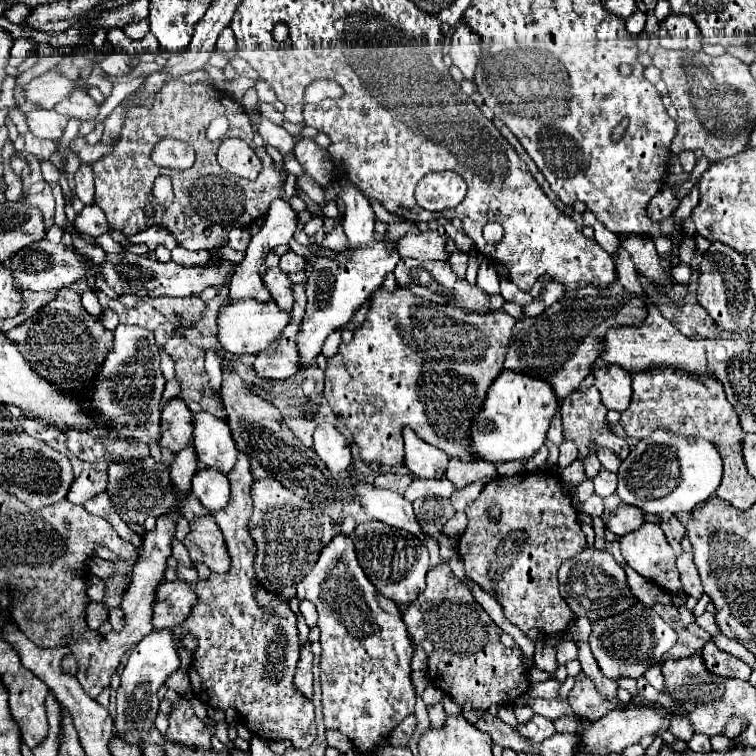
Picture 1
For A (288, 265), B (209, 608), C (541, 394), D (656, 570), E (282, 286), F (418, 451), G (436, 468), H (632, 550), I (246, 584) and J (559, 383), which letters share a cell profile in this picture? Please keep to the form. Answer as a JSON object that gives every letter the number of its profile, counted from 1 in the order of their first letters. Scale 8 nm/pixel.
{"A":1,"B":2,"C":3,"D":4,"E":5,"F":6,"G":6,"H":4,"I":2,"J":7}

